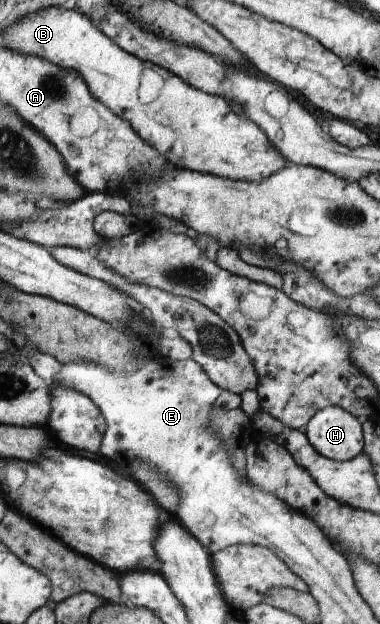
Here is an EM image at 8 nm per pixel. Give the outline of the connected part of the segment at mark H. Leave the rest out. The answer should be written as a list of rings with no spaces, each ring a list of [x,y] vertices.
[[[342,407],[319,410],[303,431],[308,442],[326,458],[348,461],[363,454],[363,423]]]

